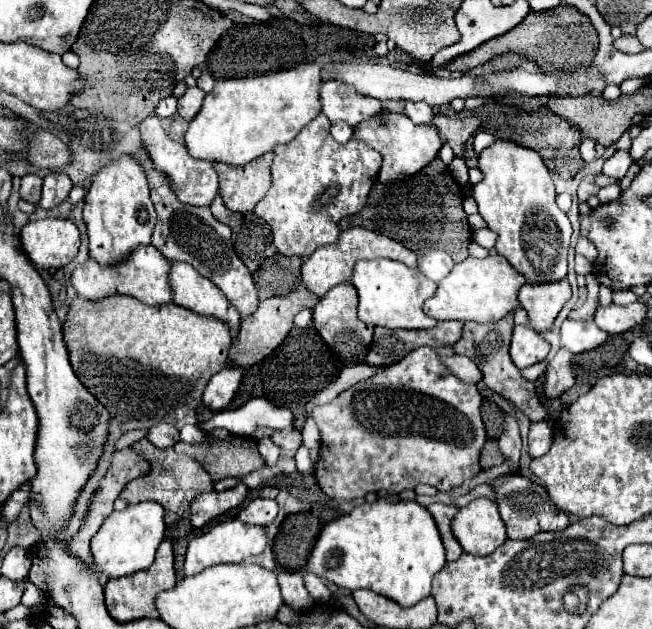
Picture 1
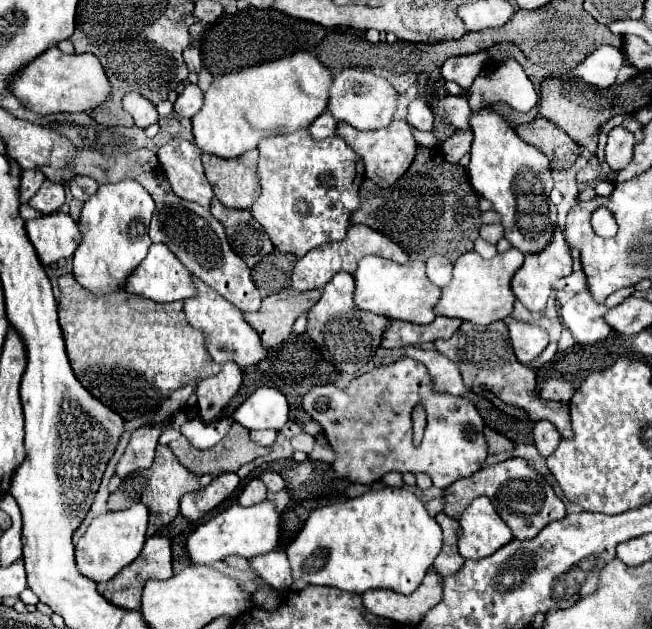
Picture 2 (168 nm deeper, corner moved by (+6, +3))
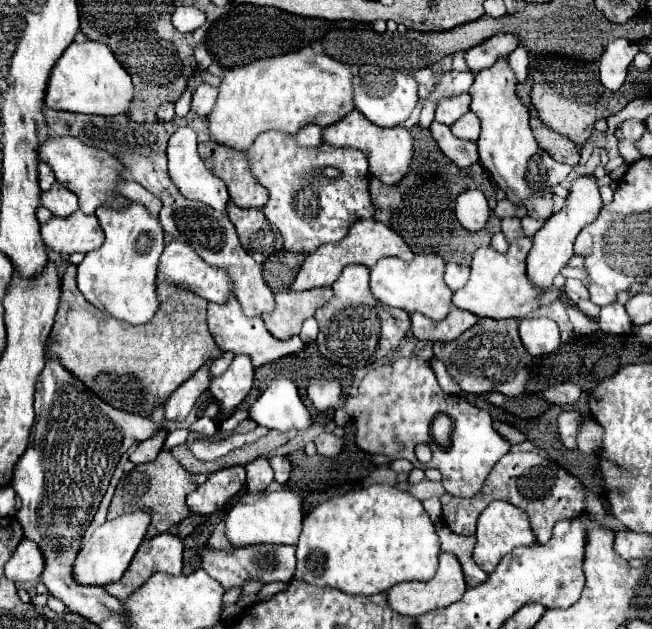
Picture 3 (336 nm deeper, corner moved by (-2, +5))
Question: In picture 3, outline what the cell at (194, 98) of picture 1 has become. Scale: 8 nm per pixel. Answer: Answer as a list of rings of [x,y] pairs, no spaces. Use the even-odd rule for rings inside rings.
[[[202,83],[194,95],[192,95],[192,103],[190,103],[190,109],[198,115],[208,115],[216,103],[216,95],[218,95],[218,89],[208,85],[208,83]]]

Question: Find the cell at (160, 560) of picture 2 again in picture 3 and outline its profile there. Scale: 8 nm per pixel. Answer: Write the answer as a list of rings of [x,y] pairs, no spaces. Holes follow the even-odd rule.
[[[162,533],[152,539],[144,539],[140,549],[136,551],[128,571],[120,581],[104,585],[104,589],[120,601],[126,601],[142,583],[150,579],[150,575],[162,571],[170,575],[182,573],[182,541],[172,533]]]

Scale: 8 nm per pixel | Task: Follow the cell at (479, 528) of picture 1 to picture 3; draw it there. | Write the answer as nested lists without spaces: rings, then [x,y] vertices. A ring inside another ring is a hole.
[[[492,501],[484,511],[482,515],[478,517],[478,529],[476,529],[476,547],[474,547],[474,561],[486,571],[494,571],[496,563],[508,555],[514,547],[520,547],[520,545],[532,545],[536,539],[530,531],[530,523],[528,523],[528,517],[524,517],[524,513],[520,513],[518,507],[506,503],[506,501]]]

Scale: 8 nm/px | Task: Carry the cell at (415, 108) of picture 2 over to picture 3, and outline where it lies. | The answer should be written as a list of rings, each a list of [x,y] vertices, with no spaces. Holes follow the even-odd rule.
[[[434,121],[430,127],[430,133],[436,139],[436,143],[440,145],[442,153],[448,159],[452,159],[458,167],[468,167],[478,161],[478,147],[474,143],[464,143],[458,137],[454,137],[450,127]]]

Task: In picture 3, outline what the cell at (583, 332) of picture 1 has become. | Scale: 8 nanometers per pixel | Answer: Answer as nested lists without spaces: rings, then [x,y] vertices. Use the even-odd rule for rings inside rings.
[[[610,303],[610,305],[602,307],[596,321],[600,325],[600,331],[604,331],[608,335],[620,335],[620,333],[632,331],[632,321],[630,321],[624,305],[620,305],[620,303]]]

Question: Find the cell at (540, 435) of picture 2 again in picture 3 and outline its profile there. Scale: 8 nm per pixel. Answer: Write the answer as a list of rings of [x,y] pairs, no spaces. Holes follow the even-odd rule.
[[[562,411],[558,417],[558,435],[566,449],[576,449],[576,427],[580,421],[580,413]]]

